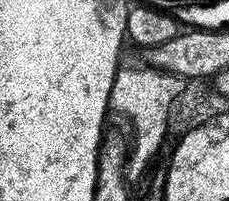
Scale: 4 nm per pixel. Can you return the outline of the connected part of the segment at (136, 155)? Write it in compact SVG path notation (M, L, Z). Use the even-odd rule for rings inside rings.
M151 65L146 67L120 68L112 82L110 110L121 113L130 123L133 131L133 147L129 151L128 170L133 174L146 174L155 156L168 136L168 111L171 103L184 89L185 81L177 75L161 71Z

